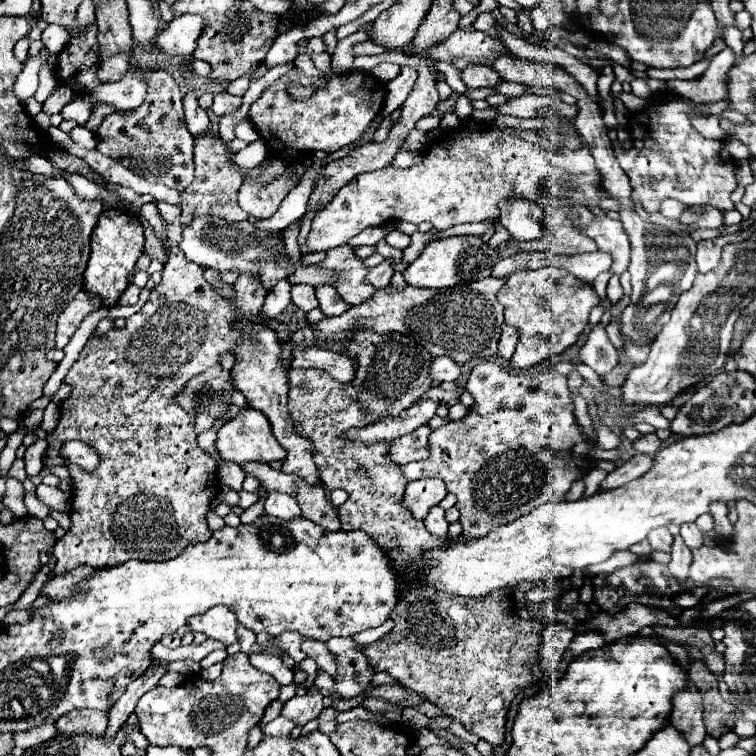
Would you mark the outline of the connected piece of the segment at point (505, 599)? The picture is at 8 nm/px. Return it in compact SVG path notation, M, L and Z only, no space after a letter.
M406 583L402 601L392 611L390 619L396 623L394 631L408 631L408 639L402 643L390 643L388 637L376 641L364 649L374 671L384 671L408 689L424 695L430 703L444 711L444 715L458 719L468 731L498 747L504 741L506 713L512 699L526 687L540 679L538 649L544 625L540 621L520 619L512 603L512 587L494 591L484 599L476 597L452 597L436 593L436 589L416 589L418 583Z

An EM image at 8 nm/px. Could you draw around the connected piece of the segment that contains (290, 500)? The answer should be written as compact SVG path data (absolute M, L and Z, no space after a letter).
M268 493L268 499L266 499L264 507L266 507L266 513L272 515L272 517L280 517L280 519L300 517L300 507L294 501L294 497L290 497L290 495Z

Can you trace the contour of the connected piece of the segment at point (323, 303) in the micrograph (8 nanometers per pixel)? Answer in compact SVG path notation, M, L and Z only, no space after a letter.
M316 287L316 299L320 303L320 311L328 317L342 315L350 309L350 305L336 293L334 287Z

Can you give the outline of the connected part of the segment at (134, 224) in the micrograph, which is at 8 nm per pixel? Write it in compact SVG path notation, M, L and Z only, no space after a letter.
M102 211L92 233L92 253L84 273L84 289L88 293L98 293L104 307L114 307L122 291L128 287L134 263L144 251L144 229L138 217L128 211Z

